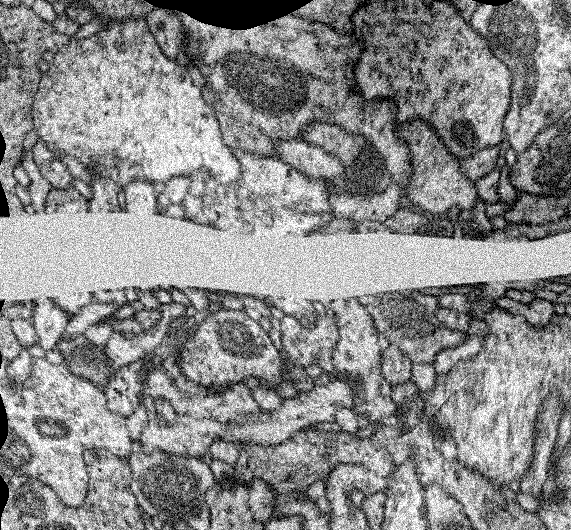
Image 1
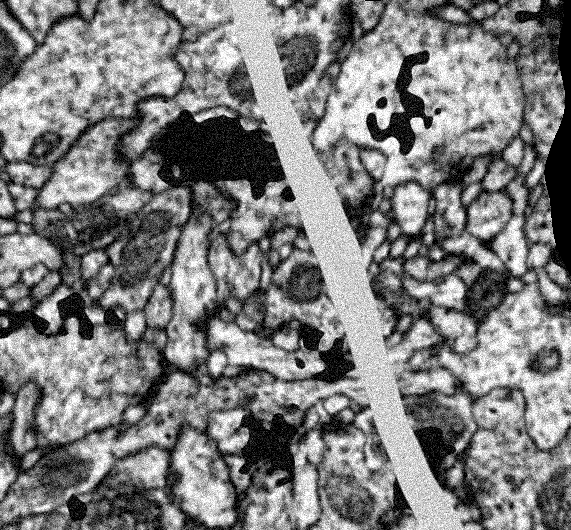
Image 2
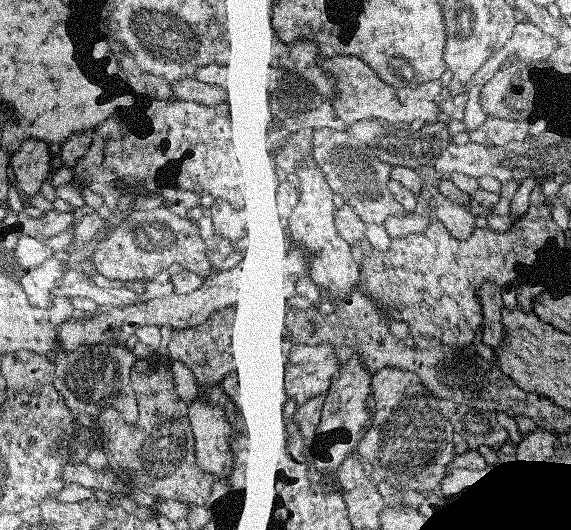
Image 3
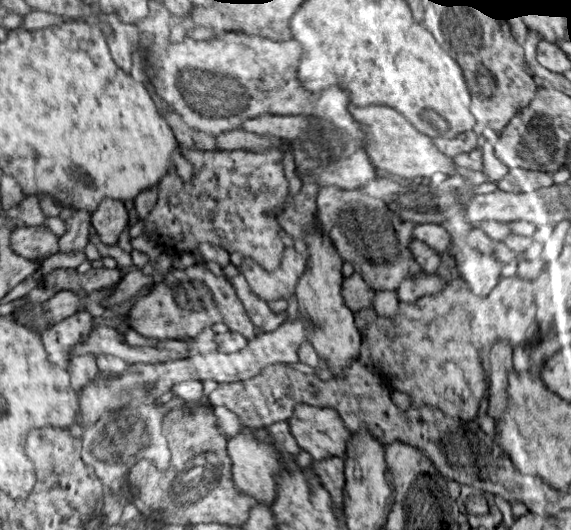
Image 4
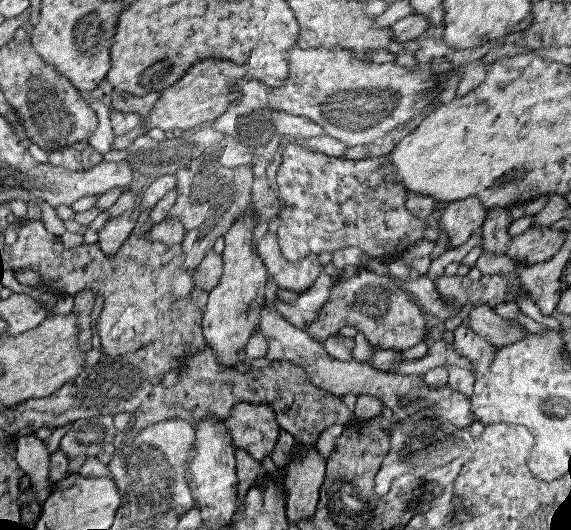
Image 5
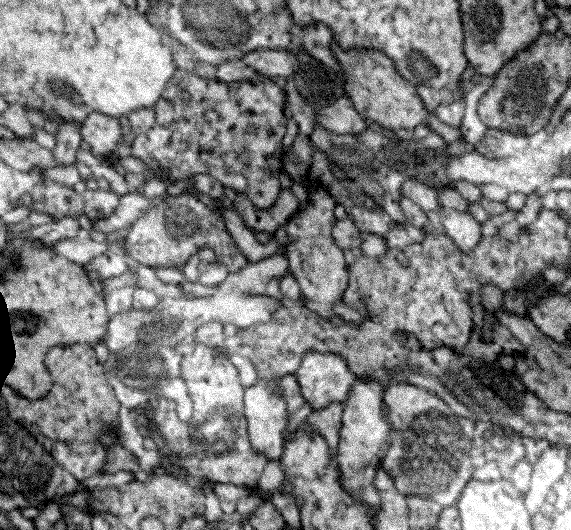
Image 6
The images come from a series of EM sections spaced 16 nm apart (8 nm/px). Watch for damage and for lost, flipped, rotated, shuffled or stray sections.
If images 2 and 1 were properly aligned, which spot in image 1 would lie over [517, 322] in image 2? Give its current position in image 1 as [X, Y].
[64, 391]

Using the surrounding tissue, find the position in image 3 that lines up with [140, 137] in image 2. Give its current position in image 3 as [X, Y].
[321, 81]

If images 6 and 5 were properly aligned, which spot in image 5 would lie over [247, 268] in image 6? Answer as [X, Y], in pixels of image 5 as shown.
[305, 335]

